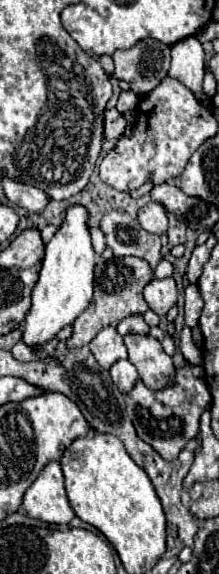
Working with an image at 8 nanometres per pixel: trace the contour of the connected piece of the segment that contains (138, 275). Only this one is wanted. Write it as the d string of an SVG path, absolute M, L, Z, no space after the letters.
M111 258L111 260L99 260L95 266L95 292L91 306L79 318L73 322L73 334L67 338L67 346L85 346L89 344L97 332L105 326L117 326L123 318L133 316L133 314L145 314L149 310L145 298L143 298L143 288L147 282L151 282L153 270L143 262L141 258Z

